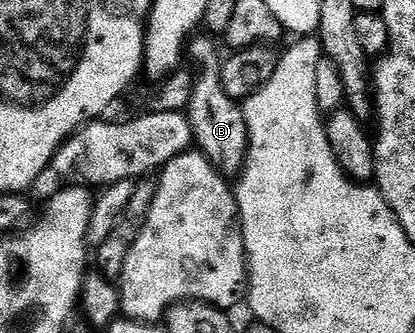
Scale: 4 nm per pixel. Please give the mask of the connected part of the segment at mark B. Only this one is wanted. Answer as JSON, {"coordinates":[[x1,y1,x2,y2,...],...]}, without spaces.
{"coordinates":[[196,34,188,43,186,55,199,67,199,72,197,71,195,76,193,94,187,103,185,115,191,127,194,147,203,153,203,157,224,178,235,178,247,165,249,126,245,122,245,114,240,101,229,98,229,94,225,94,225,86,221,86,224,57,219,56,219,48,215,45,215,40,216,37,211,34]]}

